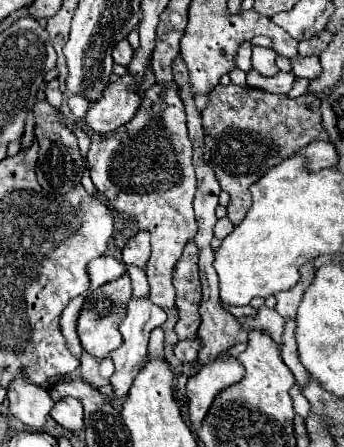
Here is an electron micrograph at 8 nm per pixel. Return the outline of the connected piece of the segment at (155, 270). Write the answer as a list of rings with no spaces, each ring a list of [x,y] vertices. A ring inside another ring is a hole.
[[[172,83],[168,89],[160,89],[158,85],[152,85],[146,91],[146,97],[136,111],[136,115],[116,131],[104,135],[104,137],[92,137],[92,145],[88,151],[88,169],[94,185],[102,195],[108,199],[110,205],[114,205],[122,217],[134,217],[136,219],[136,229],[130,231],[126,225],[122,231],[116,235],[116,245],[122,249],[126,241],[142,231],[148,229],[152,235],[152,255],[146,263],[146,275],[150,281],[150,301],[160,305],[162,309],[174,307],[174,285],[172,285],[172,269],[176,261],[182,255],[184,245],[196,235],[196,219],[194,219],[194,193],[196,193],[196,173],[192,165],[192,143],[188,139],[188,129],[186,129],[186,115],[184,115],[184,105],[178,95],[176,85]]]

